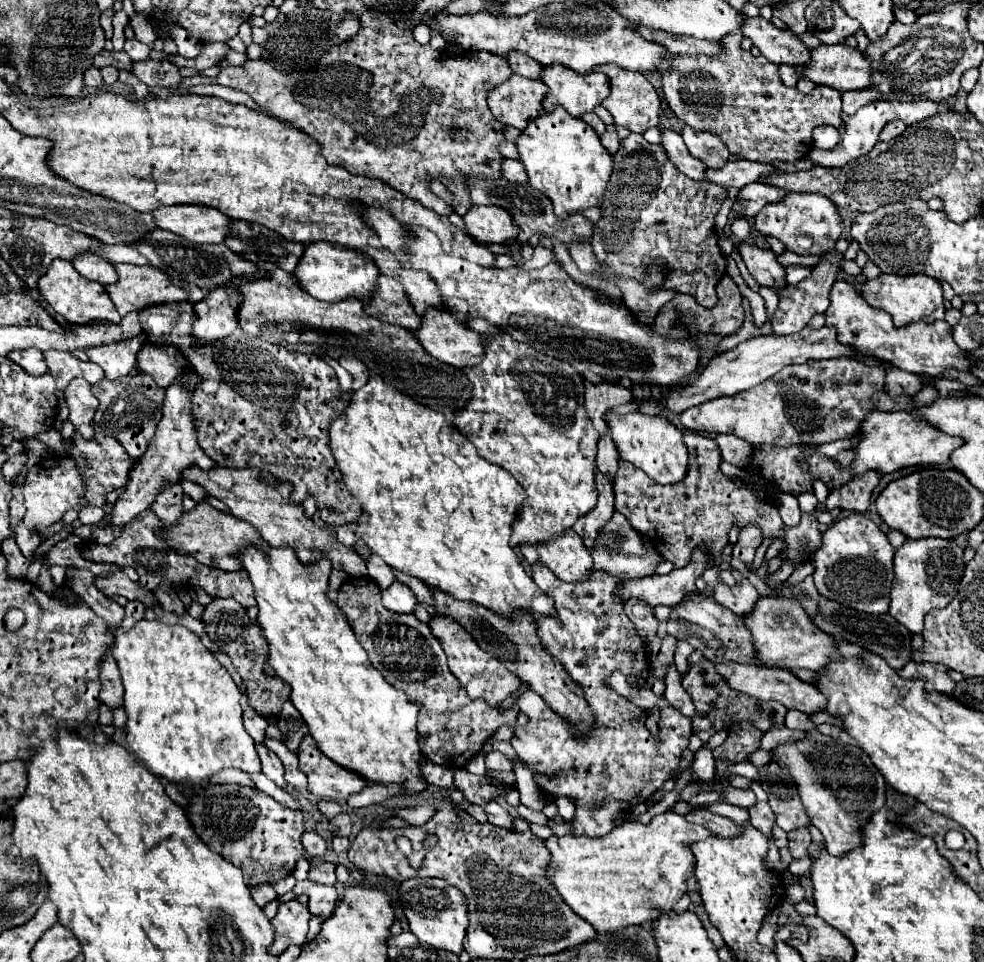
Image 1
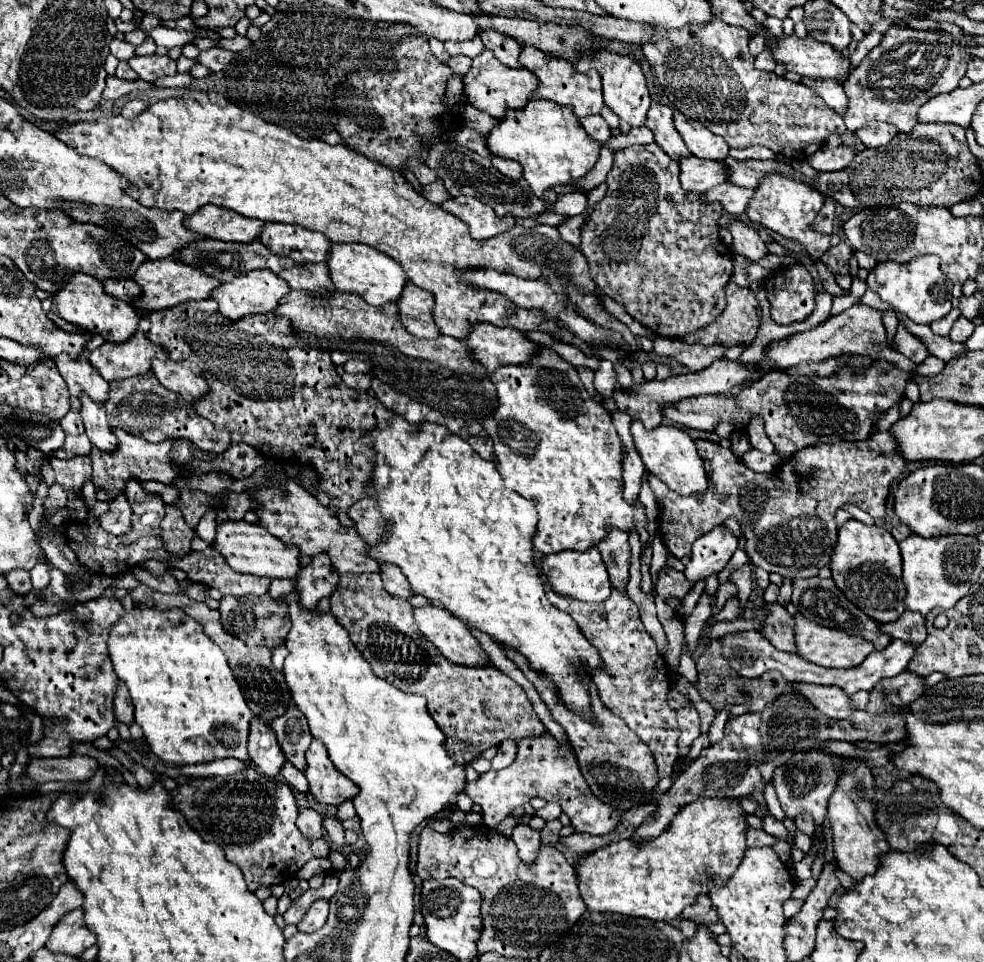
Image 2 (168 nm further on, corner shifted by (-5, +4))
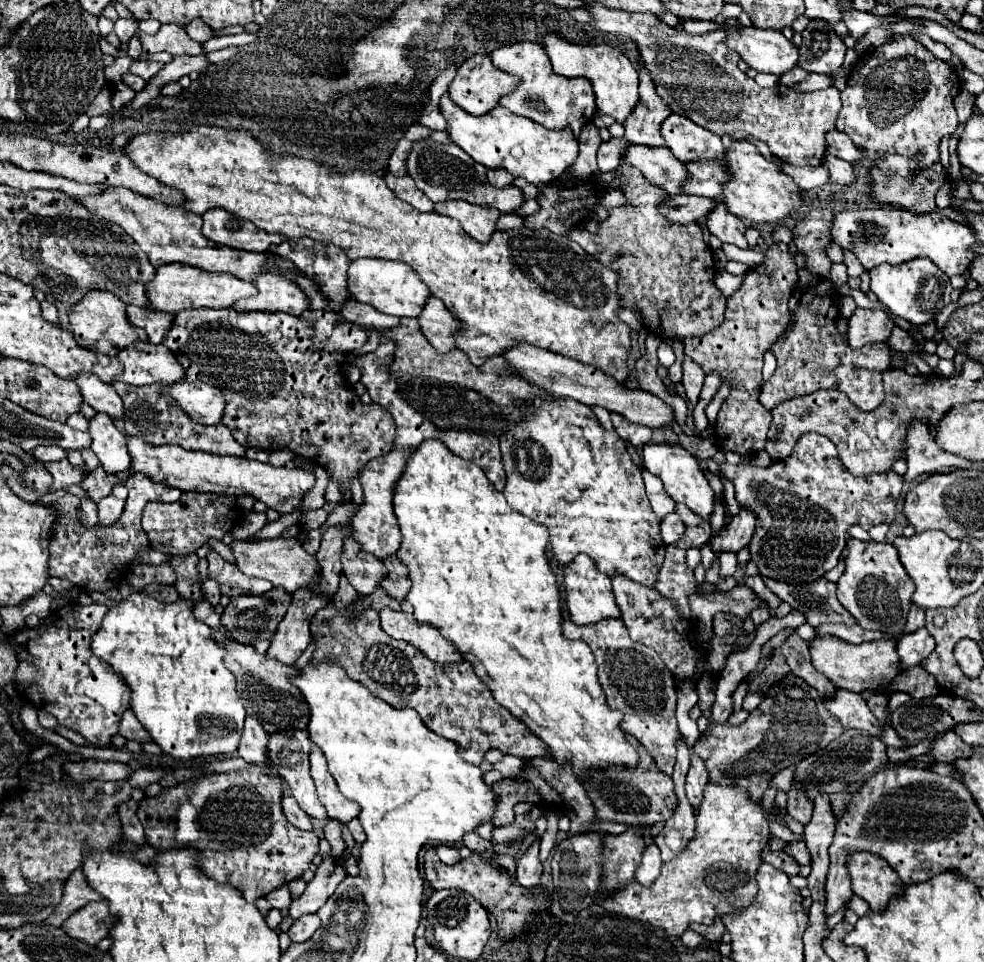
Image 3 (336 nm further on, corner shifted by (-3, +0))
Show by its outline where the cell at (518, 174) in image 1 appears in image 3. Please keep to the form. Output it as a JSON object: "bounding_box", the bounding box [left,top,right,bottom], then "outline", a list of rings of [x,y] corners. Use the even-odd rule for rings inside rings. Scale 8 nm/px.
{"bounding_box":[488,169,514,187],"outline":[[[490,169],[488,171],[488,181],[494,183],[496,187],[508,187],[508,185],[512,185],[514,177],[506,169]]]}

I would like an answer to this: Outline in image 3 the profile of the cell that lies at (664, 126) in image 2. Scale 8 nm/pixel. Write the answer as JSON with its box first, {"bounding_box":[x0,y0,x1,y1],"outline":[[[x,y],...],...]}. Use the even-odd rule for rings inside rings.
{"bounding_box":[626,69,672,147],"outline":[[[646,69],[640,71],[640,103],[634,115],[626,119],[626,139],[630,143],[640,143],[648,147],[662,147],[664,139],[660,135],[662,121],[672,113],[672,109],[658,97],[652,77]]]}

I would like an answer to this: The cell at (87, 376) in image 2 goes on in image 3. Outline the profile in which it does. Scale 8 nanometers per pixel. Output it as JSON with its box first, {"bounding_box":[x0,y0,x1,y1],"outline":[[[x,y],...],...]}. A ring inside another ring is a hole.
{"bounding_box":[76,373,124,421],"outline":[[[82,373],[76,379],[76,385],[80,387],[80,395],[84,403],[88,403],[94,411],[108,413],[114,421],[120,421],[124,411],[122,411],[122,399],[114,391],[112,385],[100,381],[96,375]]]}

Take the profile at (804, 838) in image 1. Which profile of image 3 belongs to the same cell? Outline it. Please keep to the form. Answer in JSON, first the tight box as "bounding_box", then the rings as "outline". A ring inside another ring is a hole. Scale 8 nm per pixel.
{"bounding_box":[788,785,812,825],"outline":[[[798,785],[788,791],[788,815],[792,819],[796,819],[798,823],[802,823],[802,825],[810,823],[812,803],[810,803],[810,799],[804,795],[804,791]]]}

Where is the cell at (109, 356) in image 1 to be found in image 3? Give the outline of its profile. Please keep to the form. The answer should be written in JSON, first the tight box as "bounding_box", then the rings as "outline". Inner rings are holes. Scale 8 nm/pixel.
{"bounding_box":[118,341,184,385],"outline":[[[136,341],[132,347],[122,349],[118,353],[118,359],[124,363],[124,373],[120,375],[120,381],[130,385],[170,385],[184,379],[180,363],[174,359],[172,351],[166,351],[164,345]]]}

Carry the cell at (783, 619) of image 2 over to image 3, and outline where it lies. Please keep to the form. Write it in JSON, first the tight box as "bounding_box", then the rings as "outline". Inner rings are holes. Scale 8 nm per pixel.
{"bounding_box":[782,633,836,697],"outline":[[[790,633],[790,635],[786,637],[786,641],[782,643],[782,655],[784,655],[786,661],[788,661],[790,671],[792,671],[796,677],[804,679],[808,685],[816,687],[822,697],[834,695],[834,691],[836,691],[834,683],[830,683],[822,673],[814,671],[814,667],[812,667],[812,663],[810,663],[808,643],[806,643],[802,637],[798,637],[796,633]]]}

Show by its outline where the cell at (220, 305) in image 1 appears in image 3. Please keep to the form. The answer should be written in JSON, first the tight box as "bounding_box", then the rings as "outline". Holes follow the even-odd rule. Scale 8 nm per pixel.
{"bounding_box":[232,273,308,315],"outline":[[[262,273],[256,277],[254,285],[258,287],[258,295],[254,297],[246,297],[246,299],[240,299],[238,303],[232,305],[234,311],[284,311],[284,313],[290,313],[290,315],[300,315],[302,311],[308,309],[308,301],[304,299],[304,293],[302,289],[292,283],[290,279],[286,279],[284,275],[278,275],[278,273]]]}

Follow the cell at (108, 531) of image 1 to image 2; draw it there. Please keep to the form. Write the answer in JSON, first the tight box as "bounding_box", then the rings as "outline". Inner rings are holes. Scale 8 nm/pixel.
{"bounding_box":[98,491,132,535],"outline":[[[122,491],[120,495],[116,495],[116,499],[112,499],[108,513],[104,513],[98,519],[98,523],[104,531],[108,531],[112,535],[124,535],[130,529],[130,517],[132,517],[132,509]]]}

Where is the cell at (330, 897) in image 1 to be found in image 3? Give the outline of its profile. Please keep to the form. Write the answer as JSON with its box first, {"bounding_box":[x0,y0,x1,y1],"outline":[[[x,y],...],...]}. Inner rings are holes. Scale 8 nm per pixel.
{"bounding_box":[288,913,320,943],"outline":[[[310,913],[310,915],[302,915],[300,919],[296,919],[288,931],[290,939],[296,941],[296,943],[302,943],[302,941],[308,941],[314,931],[320,927],[320,917],[316,913]]]}

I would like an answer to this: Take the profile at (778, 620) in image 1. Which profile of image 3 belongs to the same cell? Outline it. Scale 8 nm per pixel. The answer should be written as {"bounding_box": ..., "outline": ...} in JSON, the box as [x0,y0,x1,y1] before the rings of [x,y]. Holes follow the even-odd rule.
{"bounding_box":[810,635,900,693],"outline":[[[816,635],[810,641],[810,655],[812,655],[812,665],[816,671],[826,675],[836,687],[860,693],[864,689],[876,689],[880,685],[888,685],[896,673],[900,671],[898,667],[898,653],[896,653],[896,641],[868,641],[868,643],[848,643],[844,639],[832,637],[832,635]]]}

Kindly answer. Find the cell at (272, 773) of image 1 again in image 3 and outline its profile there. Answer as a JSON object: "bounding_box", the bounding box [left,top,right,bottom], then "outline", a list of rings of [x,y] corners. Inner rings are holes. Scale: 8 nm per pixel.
{"bounding_box":[238,717,268,765],"outline":[[[246,717],[246,727],[238,745],[238,755],[248,761],[248,763],[256,763],[262,765],[266,763],[266,755],[268,755],[268,733],[262,729],[262,725],[258,723],[258,719],[250,719]]]}

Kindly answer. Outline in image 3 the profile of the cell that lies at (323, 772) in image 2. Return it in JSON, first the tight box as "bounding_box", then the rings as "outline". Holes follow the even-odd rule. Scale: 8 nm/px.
{"bounding_box":[310,745,360,823],"outline":[[[312,745],[312,749],[310,749],[310,773],[312,773],[312,779],[316,783],[318,797],[324,803],[330,819],[338,819],[342,823],[348,823],[350,819],[358,817],[360,807],[354,801],[346,799],[338,791],[338,785],[334,783],[334,777],[328,773],[322,749],[316,747],[316,745]]]}

